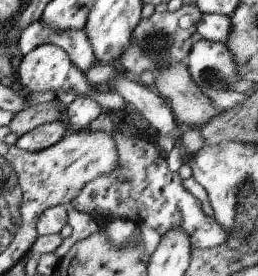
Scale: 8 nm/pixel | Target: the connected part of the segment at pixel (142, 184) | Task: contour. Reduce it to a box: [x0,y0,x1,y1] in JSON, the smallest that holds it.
[69,111,227,250]

